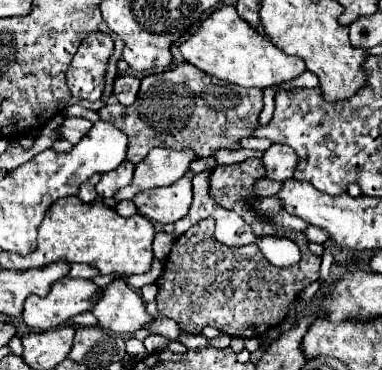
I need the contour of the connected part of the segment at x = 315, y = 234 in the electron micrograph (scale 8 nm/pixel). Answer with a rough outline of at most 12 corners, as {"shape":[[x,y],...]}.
{"shape":[[311,225],[305,229],[307,241],[323,245],[329,233],[321,227]]}

